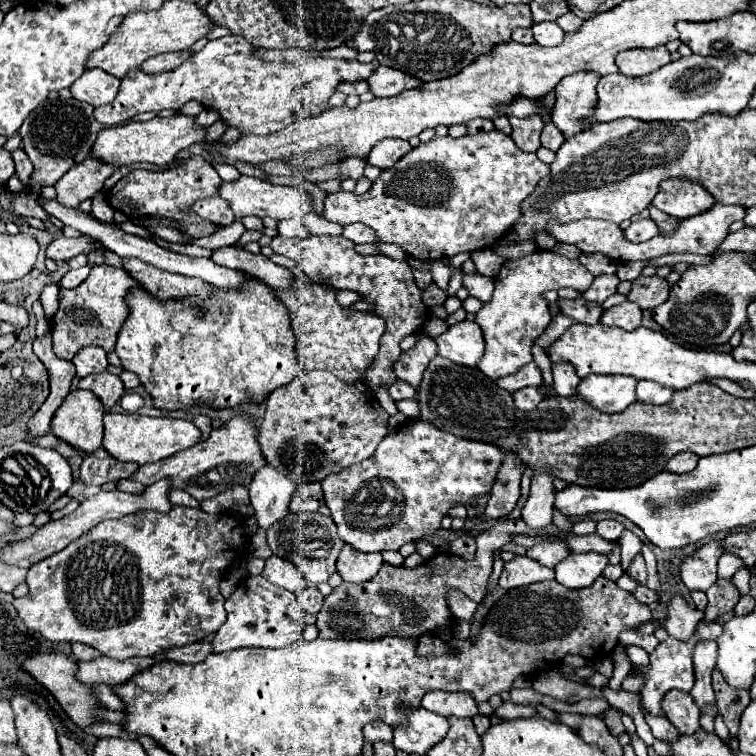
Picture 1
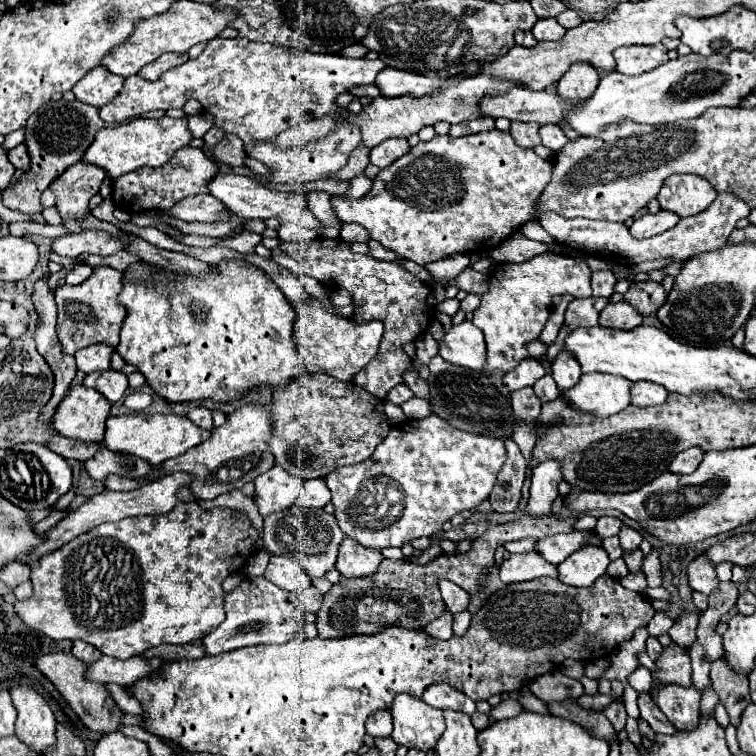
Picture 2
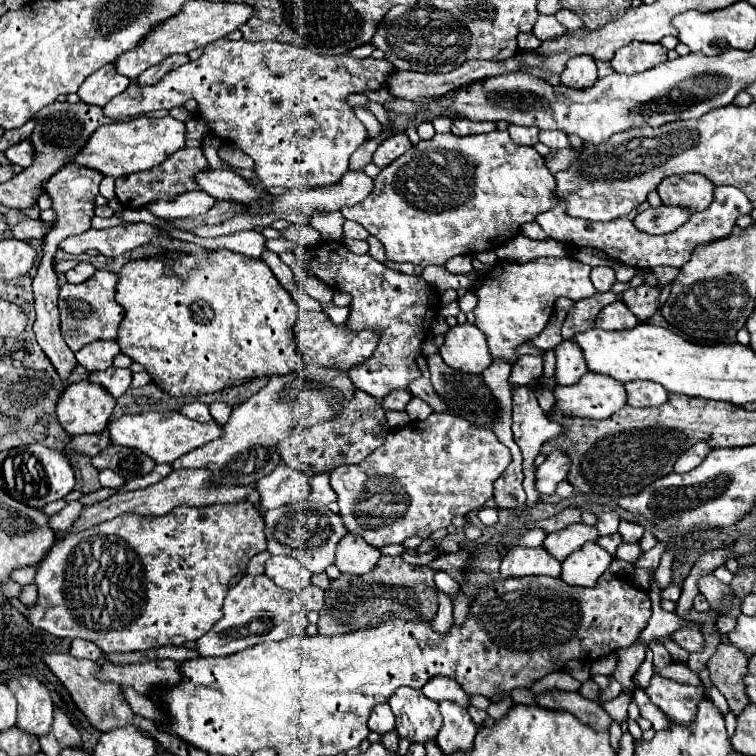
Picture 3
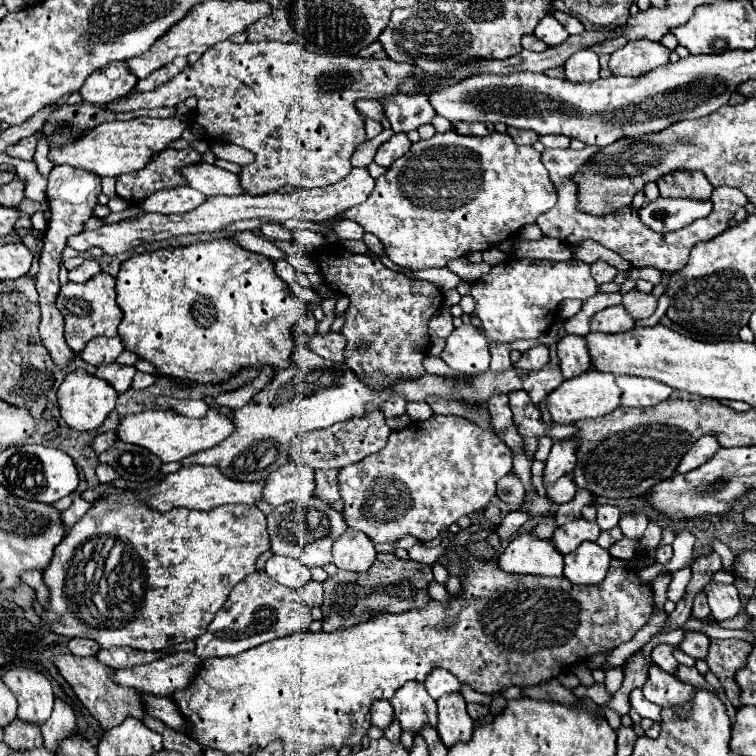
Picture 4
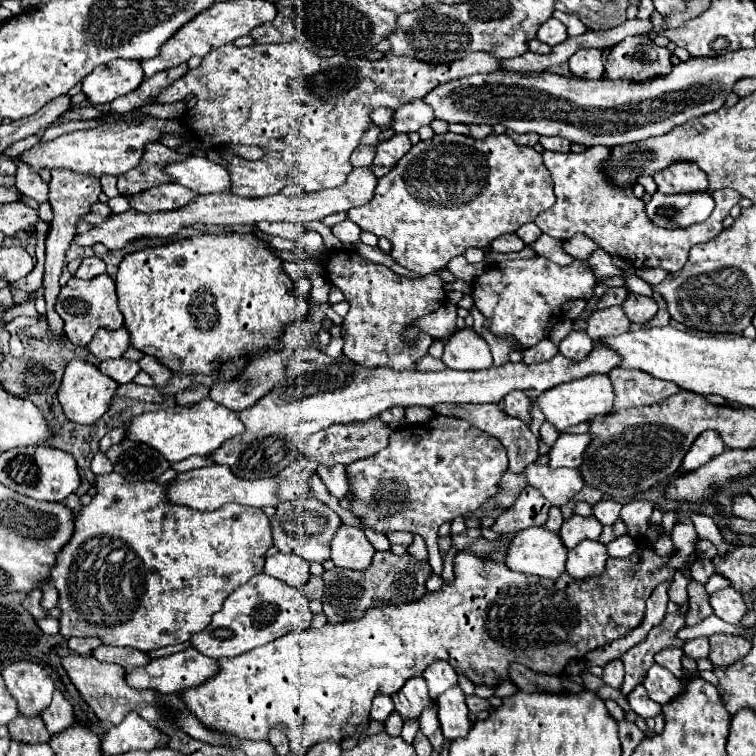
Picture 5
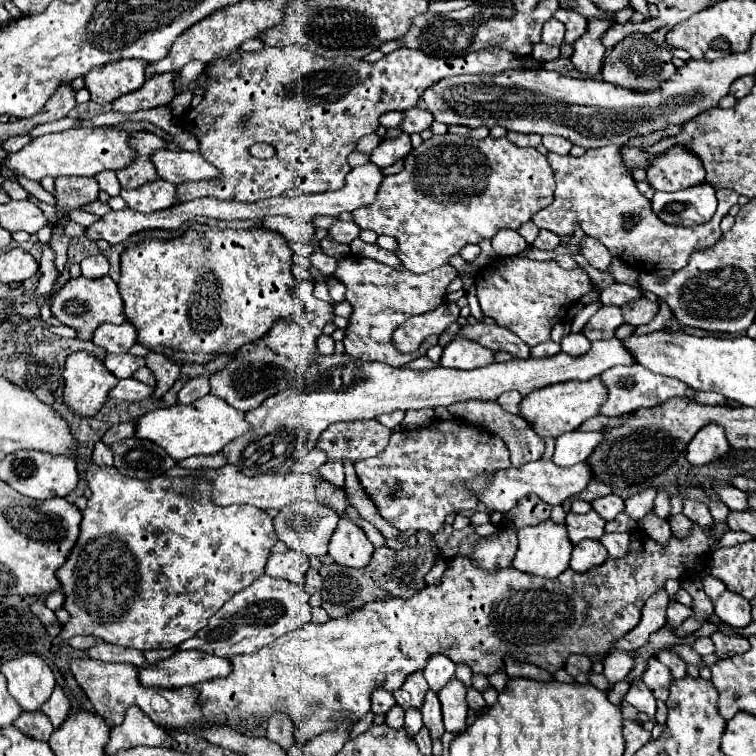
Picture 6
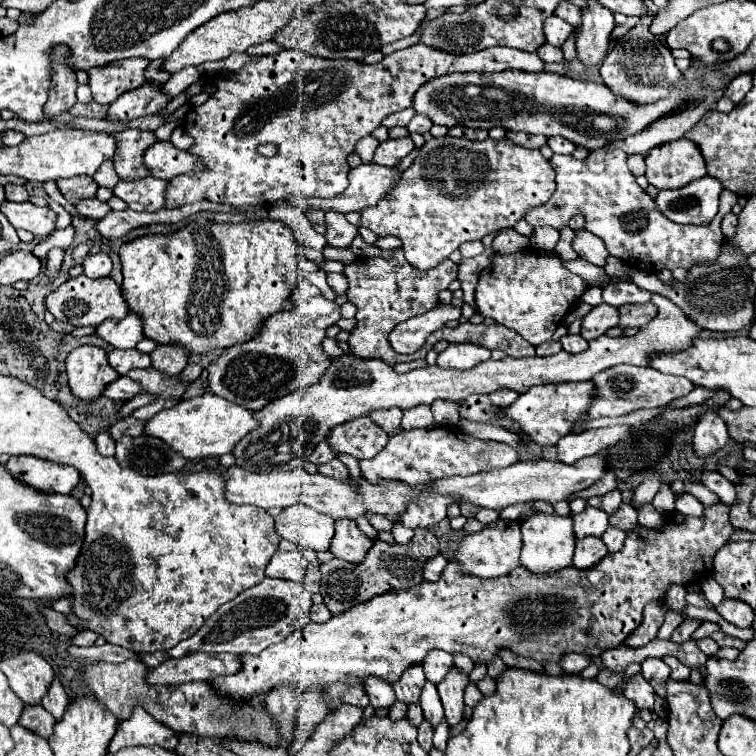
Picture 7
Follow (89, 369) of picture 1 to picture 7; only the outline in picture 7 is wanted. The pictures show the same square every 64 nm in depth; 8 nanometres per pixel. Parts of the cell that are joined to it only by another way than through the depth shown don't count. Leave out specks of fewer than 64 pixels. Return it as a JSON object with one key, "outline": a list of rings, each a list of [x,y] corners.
{"outline":[[[128,312],[128,316],[118,322],[104,320],[96,328],[96,334],[110,342],[114,348],[134,348],[144,338],[144,322],[138,314]]]}

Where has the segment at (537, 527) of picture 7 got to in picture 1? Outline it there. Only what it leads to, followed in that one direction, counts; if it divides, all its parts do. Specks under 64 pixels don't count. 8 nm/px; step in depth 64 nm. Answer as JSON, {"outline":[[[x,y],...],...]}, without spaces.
{"outline":[[[516,556],[514,560],[504,564],[498,584],[504,590],[510,590],[510,588],[532,584],[532,582],[540,582],[540,580],[552,580],[552,578],[554,578],[552,568],[544,568],[540,562],[528,556]]]}

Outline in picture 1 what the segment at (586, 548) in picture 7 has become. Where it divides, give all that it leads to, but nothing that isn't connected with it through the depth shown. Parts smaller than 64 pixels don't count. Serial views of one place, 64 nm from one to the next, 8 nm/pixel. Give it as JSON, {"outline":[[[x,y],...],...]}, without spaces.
{"outline":[[[598,552],[570,554],[554,568],[556,580],[566,588],[586,588],[598,576],[602,576],[602,570],[606,568],[606,564],[608,564],[608,558],[600,556]]]}

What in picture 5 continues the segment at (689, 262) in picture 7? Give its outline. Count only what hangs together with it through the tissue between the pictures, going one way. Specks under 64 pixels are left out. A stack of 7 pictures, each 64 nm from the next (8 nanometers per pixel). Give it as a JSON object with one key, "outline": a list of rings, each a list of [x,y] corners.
{"outline":[[[592,146],[582,154],[560,154],[548,150],[542,154],[544,164],[552,174],[556,194],[554,206],[540,212],[540,216],[536,216],[534,220],[534,224],[544,234],[558,240],[570,240],[576,232],[582,232],[598,246],[602,246],[608,254],[628,260],[634,268],[664,268],[668,272],[678,272],[688,262],[688,252],[692,246],[708,242],[724,230],[722,220],[742,198],[736,190],[730,188],[716,190],[712,192],[716,208],[706,222],[692,224],[688,228],[658,228],[656,224],[652,224],[652,220],[648,220],[644,212],[646,204],[644,200],[634,196],[632,186],[620,186],[608,178],[604,164],[610,152],[612,148]]]}

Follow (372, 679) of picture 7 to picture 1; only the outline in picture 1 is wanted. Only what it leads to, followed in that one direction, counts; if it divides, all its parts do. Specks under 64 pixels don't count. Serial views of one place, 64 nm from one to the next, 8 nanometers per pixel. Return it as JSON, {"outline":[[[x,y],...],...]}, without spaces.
{"outline":[[[374,720],[374,722],[368,722],[364,726],[364,738],[370,740],[370,742],[390,742],[392,740],[392,726],[390,724],[384,724],[382,720]]]}

